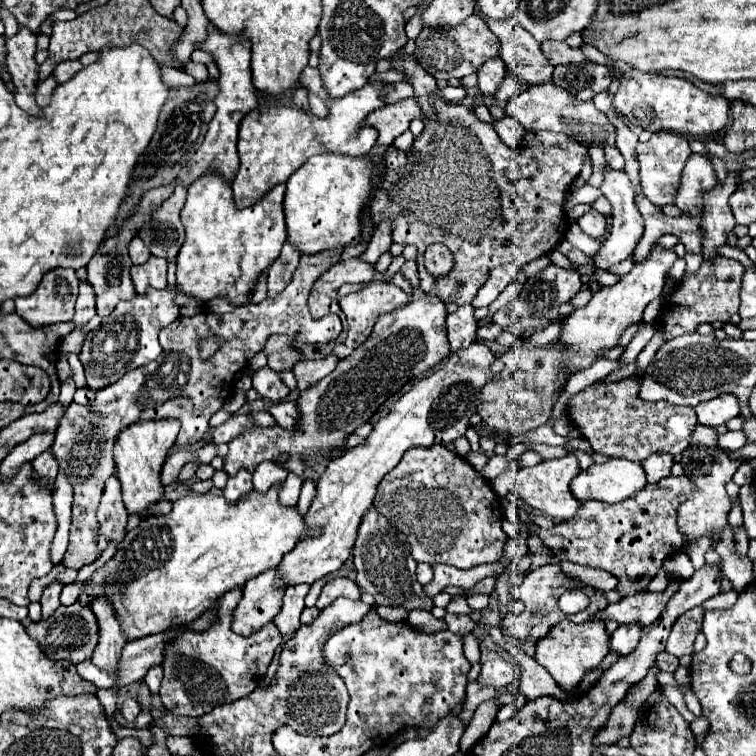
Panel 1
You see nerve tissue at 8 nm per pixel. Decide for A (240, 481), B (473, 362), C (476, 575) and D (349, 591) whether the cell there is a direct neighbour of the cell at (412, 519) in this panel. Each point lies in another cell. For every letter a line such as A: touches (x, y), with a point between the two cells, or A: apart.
A: apart
B: touches (381, 480)
C: touches (464, 568)
D: apart

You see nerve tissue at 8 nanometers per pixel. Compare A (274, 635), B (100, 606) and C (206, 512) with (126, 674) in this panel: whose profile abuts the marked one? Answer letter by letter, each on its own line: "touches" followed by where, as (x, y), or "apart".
A: touches (161, 652)
B: touches (113, 666)
C: touches (146, 635)

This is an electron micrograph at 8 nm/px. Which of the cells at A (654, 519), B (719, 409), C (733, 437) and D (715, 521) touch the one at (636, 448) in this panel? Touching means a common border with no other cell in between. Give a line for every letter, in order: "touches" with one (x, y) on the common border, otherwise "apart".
A: apart
B: touches (696, 414)
C: apart
D: touches (690, 437)

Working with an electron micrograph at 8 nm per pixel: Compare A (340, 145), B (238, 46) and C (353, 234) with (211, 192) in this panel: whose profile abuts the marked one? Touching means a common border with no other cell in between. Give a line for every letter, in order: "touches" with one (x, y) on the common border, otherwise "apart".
A: touches (256, 201)
B: touches (212, 170)
C: touches (284, 213)

